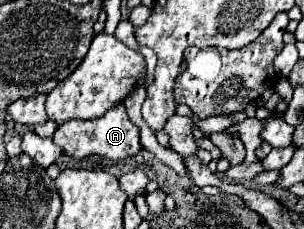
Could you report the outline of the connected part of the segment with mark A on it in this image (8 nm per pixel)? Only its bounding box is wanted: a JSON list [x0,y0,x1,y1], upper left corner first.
[52,105,142,161]

